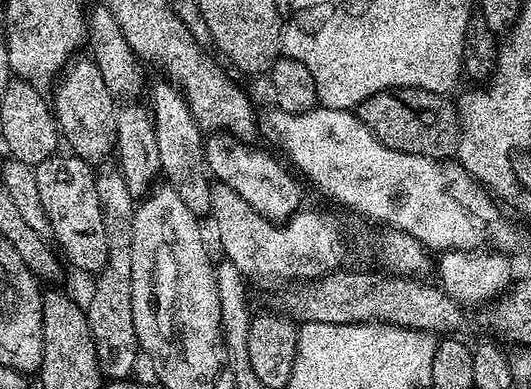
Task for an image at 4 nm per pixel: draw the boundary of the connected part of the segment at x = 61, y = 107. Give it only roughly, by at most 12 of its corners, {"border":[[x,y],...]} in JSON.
{"border":[[92,57],[56,79],[51,105],[72,153],[115,150],[118,103]]}

